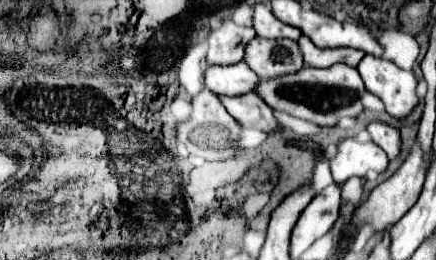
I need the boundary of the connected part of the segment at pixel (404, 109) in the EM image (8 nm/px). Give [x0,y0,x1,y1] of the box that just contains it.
[358,55,418,119]

